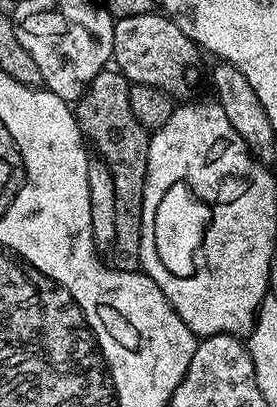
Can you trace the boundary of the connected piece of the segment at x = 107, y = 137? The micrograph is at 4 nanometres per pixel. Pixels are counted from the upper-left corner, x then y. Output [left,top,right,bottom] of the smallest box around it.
[75,69,149,271]

